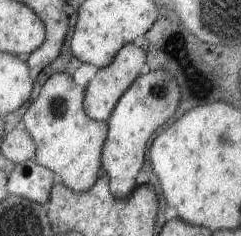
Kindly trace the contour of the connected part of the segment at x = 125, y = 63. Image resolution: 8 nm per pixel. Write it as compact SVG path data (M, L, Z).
M125 44L116 52L112 62L100 67L86 85L84 112L95 121L108 120L112 109L124 91L140 75L140 67L146 62L142 47Z

